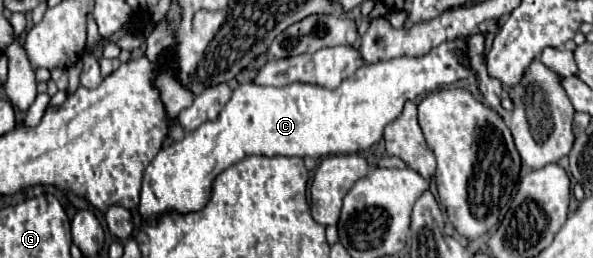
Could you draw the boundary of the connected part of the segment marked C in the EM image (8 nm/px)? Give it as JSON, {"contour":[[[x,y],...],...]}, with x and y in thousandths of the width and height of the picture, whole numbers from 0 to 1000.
{"contour":[[[786,143],[769,159],[752,159],[728,190],[722,213],[712,221],[671,221],[654,236],[637,236],[627,252],[607,260],[590,306],[580,306],[577,329],[560,353],[536,329],[519,322],[492,322],[479,337],[438,337],[432,322],[408,322],[401,345],[395,345],[391,384],[378,407],[371,430],[371,453],[364,469],[341,477],[331,508],[317,516],[307,547],[297,547],[283,570],[273,570],[266,601],[256,616],[256,632],[243,663],[239,740],[236,740],[236,833],[250,864],[263,864],[263,849],[277,826],[297,818],[297,826],[331,826],[344,810],[351,787],[351,764],[358,756],[361,694],[415,601],[482,601],[482,609],[550,609],[550,601],[573,601],[573,593],[607,593],[634,562],[644,523],[648,492],[675,453],[681,399],[698,391],[705,368],[728,360],[745,329],[762,329],[776,306],[786,306],[789,291],[799,291],[796,252],[789,252],[786,205],[779,182],[786,182]]]}

